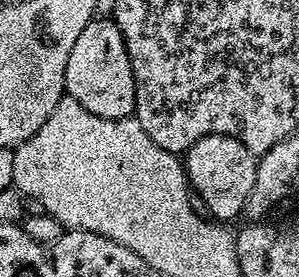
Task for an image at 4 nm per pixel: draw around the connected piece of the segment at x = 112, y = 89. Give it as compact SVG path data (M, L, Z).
M94 17L87 29L79 33L75 46L71 48L71 57L67 57L65 93L68 98L79 101L87 113L95 113L95 117L128 119L136 112L135 77L131 61L123 33L119 33L119 25L112 18Z

